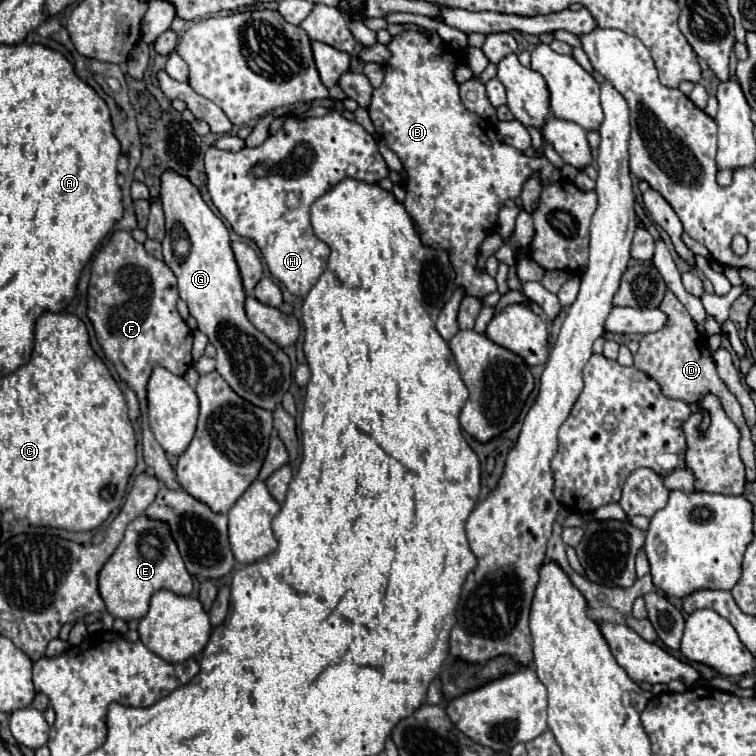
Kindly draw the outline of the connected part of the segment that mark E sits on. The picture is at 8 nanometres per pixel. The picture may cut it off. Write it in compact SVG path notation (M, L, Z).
M142 514L126 526L126 534L122 542L118 544L116 552L110 556L110 560L100 570L98 590L106 602L106 610L114 618L140 620L148 612L152 594L162 588L172 590L174 594L190 594L194 588L194 582L170 534L168 522L154 520Z

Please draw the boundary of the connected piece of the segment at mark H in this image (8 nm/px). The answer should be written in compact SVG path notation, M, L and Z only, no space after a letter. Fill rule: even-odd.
M330 110L324 118L304 118L304 120L288 118L286 124L276 134L270 134L264 140L264 144L256 148L226 152L210 146L204 162L206 162L206 184L214 206L230 222L232 230L238 236L250 238L260 248L272 276L278 278L294 296L302 298L318 282L328 258L328 246L312 234L308 214L310 204L322 194L326 194L336 182L340 182L340 178L350 176L374 184L380 178L388 176L388 166L378 152L376 140L360 124L346 120L336 110Z

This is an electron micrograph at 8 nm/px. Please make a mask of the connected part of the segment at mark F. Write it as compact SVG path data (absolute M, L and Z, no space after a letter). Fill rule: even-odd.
M116 230L98 250L92 262L92 278L88 286L88 318L94 326L96 338L104 350L104 356L114 364L118 376L136 392L142 408L142 444L144 460L154 476L170 490L178 490L174 468L170 466L166 452L154 440L150 426L146 424L146 382L154 366L164 366L172 374L182 376L192 362L192 332L176 310L178 290L176 276L162 262L150 256L140 242L126 230Z

